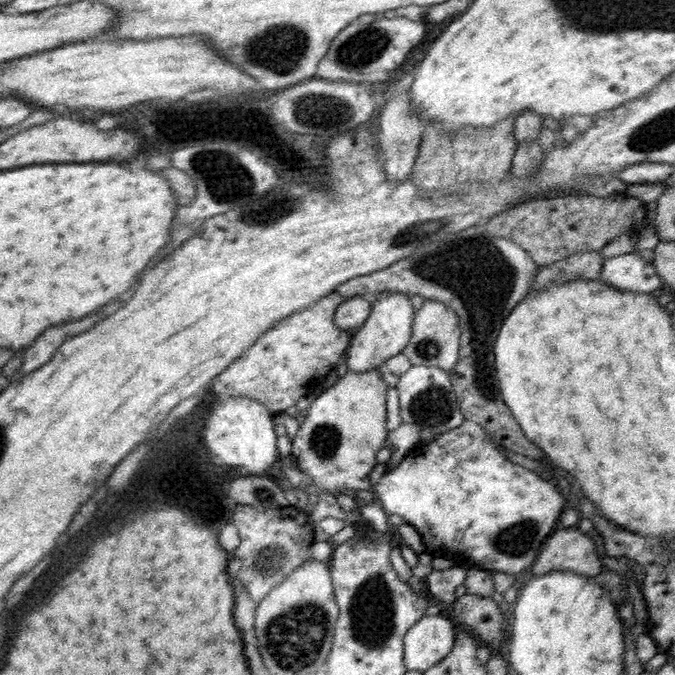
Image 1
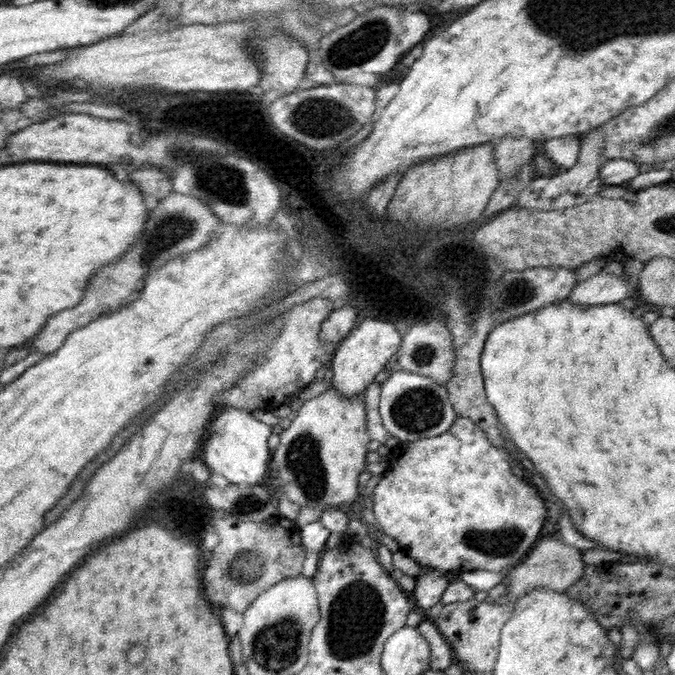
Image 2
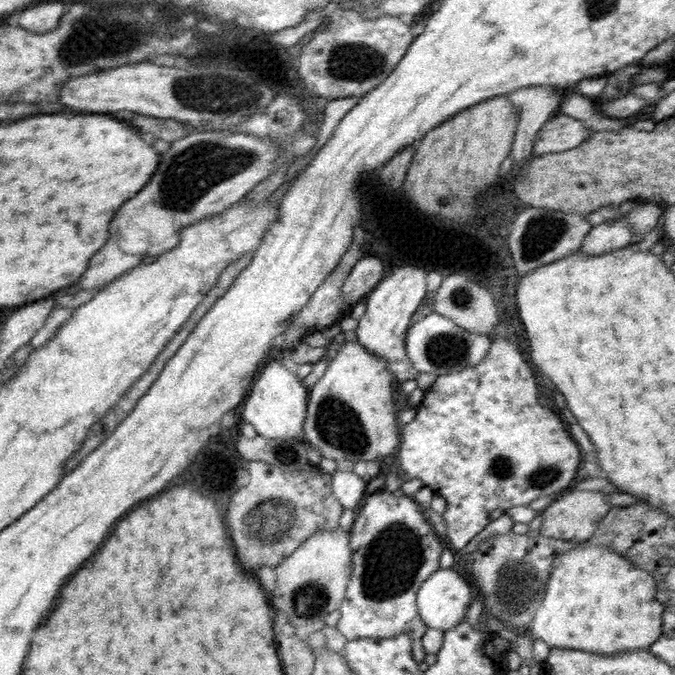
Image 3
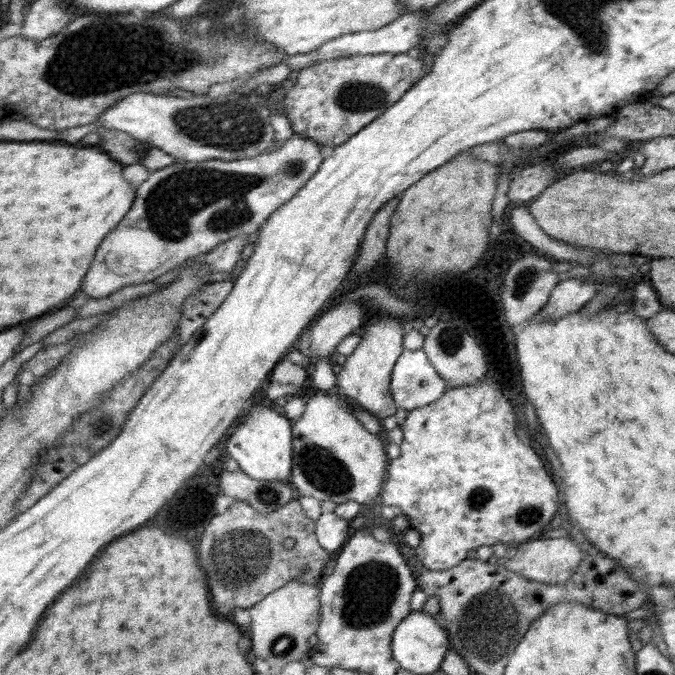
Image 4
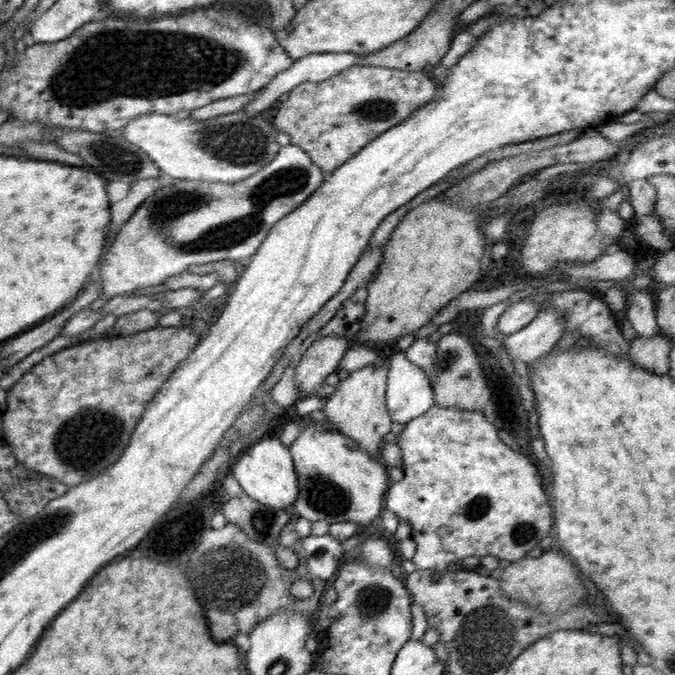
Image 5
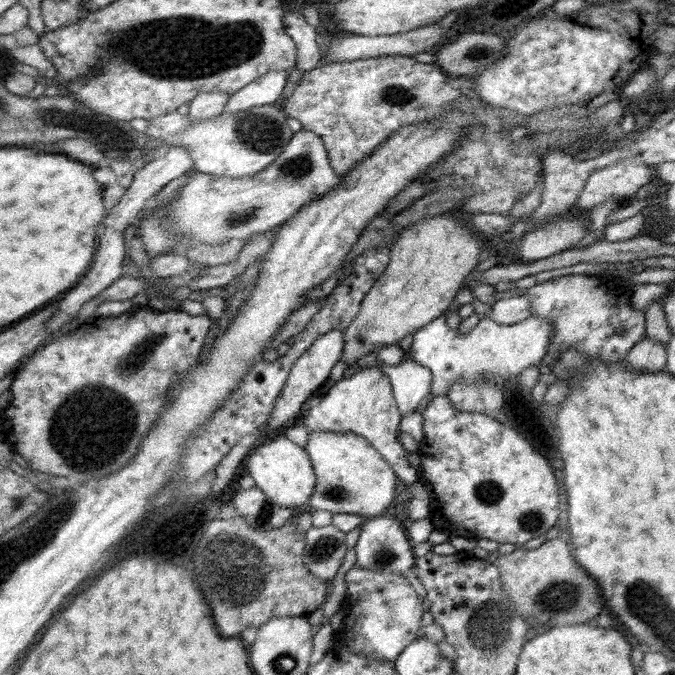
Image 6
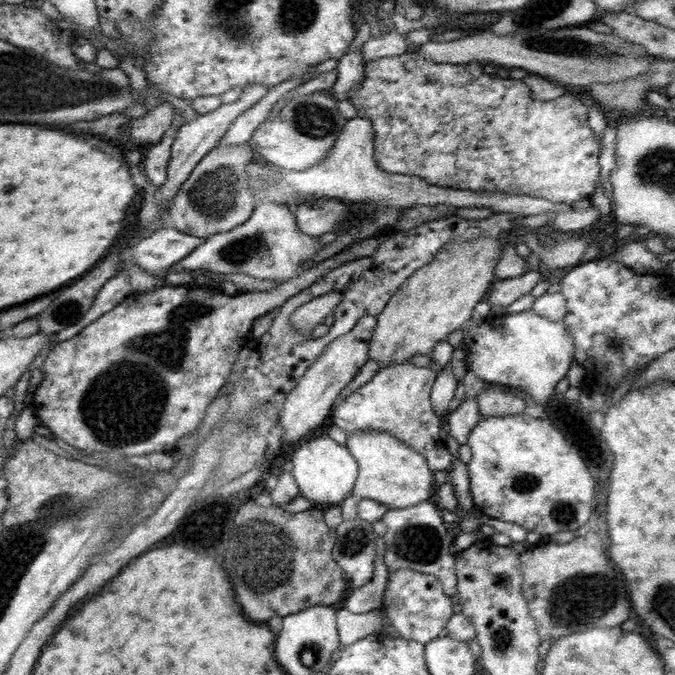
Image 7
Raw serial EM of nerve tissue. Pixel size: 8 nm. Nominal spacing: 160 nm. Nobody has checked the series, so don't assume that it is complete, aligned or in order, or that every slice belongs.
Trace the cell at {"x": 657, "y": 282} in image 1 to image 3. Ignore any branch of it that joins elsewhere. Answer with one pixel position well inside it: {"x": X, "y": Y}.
{"x": 604, "y": 239}

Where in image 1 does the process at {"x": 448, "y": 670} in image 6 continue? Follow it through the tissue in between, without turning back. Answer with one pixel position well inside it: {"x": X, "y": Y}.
{"x": 431, "y": 640}

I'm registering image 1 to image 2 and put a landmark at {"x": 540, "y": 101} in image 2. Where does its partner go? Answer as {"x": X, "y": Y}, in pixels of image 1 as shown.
{"x": 551, "y": 97}

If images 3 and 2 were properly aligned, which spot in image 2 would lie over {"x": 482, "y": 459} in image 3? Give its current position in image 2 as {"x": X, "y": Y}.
{"x": 448, "y": 522}

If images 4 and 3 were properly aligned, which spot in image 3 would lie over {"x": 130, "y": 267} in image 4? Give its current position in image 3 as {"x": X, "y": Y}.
{"x": 144, "y": 242}

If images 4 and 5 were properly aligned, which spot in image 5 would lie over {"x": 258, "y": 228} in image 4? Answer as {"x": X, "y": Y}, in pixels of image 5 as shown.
{"x": 253, "y": 242}

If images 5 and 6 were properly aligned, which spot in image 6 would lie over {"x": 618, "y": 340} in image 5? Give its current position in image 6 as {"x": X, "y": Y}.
{"x": 623, "y": 326}

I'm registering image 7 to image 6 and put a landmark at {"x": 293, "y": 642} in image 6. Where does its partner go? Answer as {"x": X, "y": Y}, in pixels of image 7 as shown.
{"x": 320, "y": 624}

